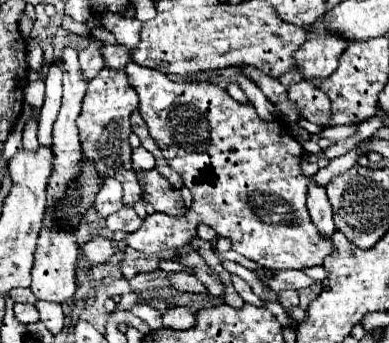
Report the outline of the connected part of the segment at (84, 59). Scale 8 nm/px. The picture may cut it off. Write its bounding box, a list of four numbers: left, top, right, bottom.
[79,41,103,83]

